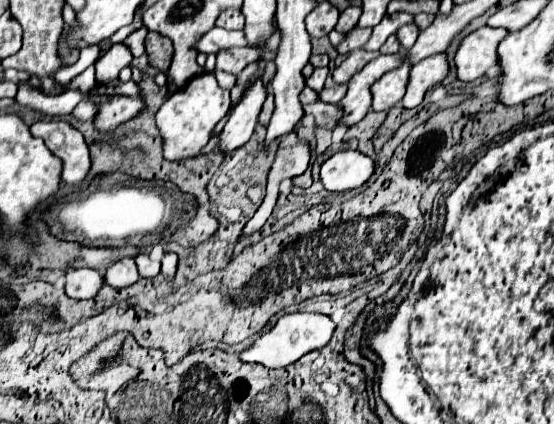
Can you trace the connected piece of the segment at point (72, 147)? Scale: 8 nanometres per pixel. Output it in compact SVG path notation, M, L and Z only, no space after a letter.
M37 121L31 125L31 133L41 137L45 145L63 159L63 183L81 185L91 169L91 155L83 133L71 127L67 121Z

